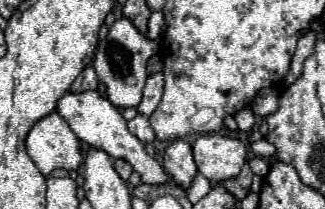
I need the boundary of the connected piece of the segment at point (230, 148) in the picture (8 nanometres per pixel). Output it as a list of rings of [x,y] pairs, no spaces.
[[[220,133],[200,136],[192,150],[198,172],[212,184],[236,176],[246,162],[246,146],[238,138],[228,138]]]

